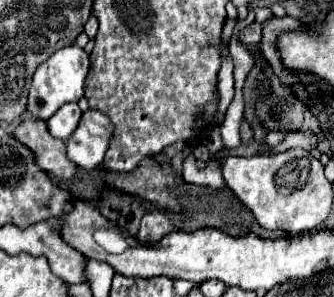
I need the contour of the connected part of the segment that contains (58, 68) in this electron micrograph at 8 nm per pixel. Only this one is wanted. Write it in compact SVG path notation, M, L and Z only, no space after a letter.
M72 45L72 47L64 47L64 49L56 51L48 61L44 61L36 69L36 73L32 77L32 87L30 87L30 95L28 95L28 111L34 117L40 117L46 121L64 103L78 101L84 93L84 81L88 77L88 71L90 71L90 59L84 49Z

